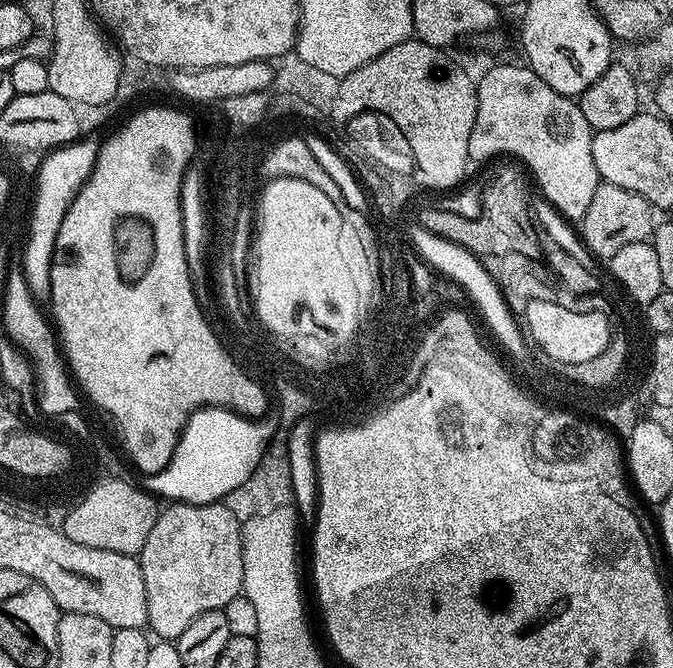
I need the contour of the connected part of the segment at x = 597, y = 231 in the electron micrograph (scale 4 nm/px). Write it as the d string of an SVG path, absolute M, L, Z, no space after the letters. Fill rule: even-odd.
M601 182L598 190L594 190L594 199L590 202L590 210L586 210L584 219L579 221L579 236L597 261L606 262L630 246L630 242L642 242L652 235L654 227L654 208L638 193Z

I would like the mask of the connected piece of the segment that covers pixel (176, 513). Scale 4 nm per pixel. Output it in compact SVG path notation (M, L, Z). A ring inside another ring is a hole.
M172 502L161 511L154 522L154 530L146 537L138 561L145 582L147 627L153 637L164 642L174 642L198 618L210 610L223 610L230 598L241 595L244 587L242 570L242 523L226 508L224 503L187 504Z

